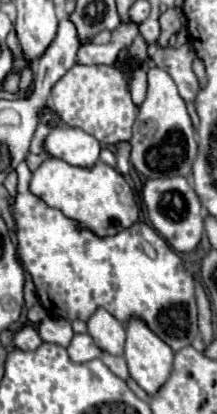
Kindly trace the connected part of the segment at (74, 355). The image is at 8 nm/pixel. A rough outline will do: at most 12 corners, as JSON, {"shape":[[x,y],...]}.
{"shape":[[74,334],[68,356],[74,362],[100,358],[88,334]]}

